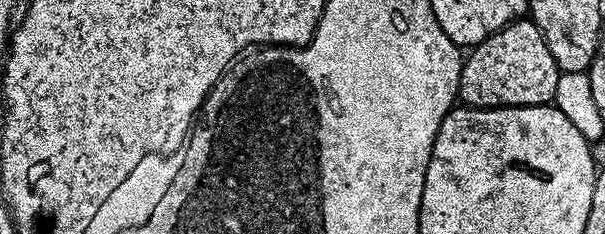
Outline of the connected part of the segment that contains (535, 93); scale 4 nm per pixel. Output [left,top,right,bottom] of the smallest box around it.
[458,19,559,109]

